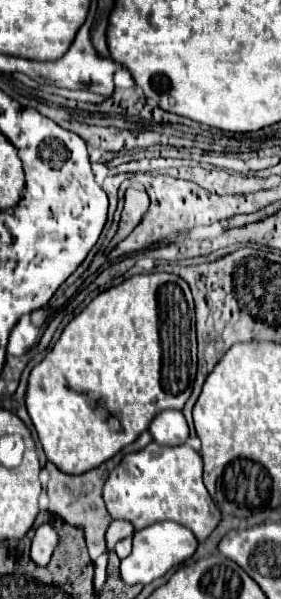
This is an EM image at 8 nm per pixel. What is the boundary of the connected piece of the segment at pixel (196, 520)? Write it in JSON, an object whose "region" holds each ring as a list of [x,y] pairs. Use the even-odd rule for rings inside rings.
{"region":[[[149,443],[145,449],[125,455],[125,459],[121,459],[121,463],[111,471],[103,489],[107,511],[113,519],[131,521],[135,525],[135,531],[149,527],[153,523],[159,523],[159,521],[175,521],[189,527],[197,535],[199,541],[205,541],[211,535],[211,531],[219,525],[221,511],[215,507],[211,495],[207,493],[201,475],[203,475],[201,455],[193,447],[189,445],[163,447],[157,443]]]}

